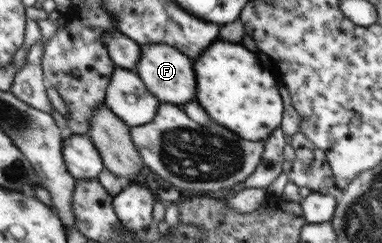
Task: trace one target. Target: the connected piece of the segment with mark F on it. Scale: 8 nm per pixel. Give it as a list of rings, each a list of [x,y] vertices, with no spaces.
[[[162,43],[140,45],[140,52],[141,60],[135,71],[144,80],[145,86],[158,99],[176,106],[197,99],[196,79],[194,79],[192,61],[186,57],[184,52]]]

